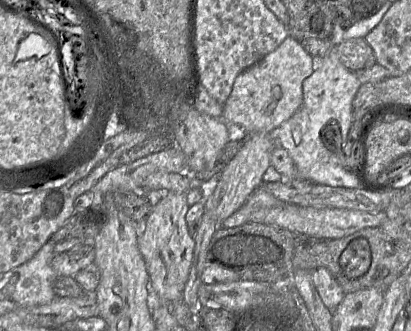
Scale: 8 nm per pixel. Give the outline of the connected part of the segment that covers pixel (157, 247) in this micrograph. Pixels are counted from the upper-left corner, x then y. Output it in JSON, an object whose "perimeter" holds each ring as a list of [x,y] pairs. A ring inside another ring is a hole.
{"perimeter":[[[168,192],[151,208],[144,222],[135,222],[137,242],[149,273],[151,289],[168,304],[183,298],[183,291],[194,263],[196,244],[185,219],[188,208],[187,194]]]}

